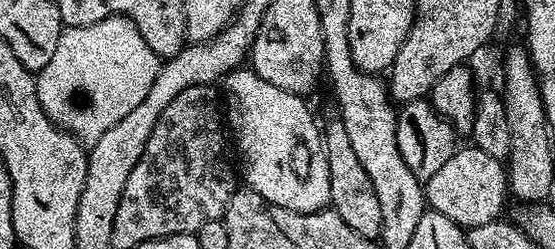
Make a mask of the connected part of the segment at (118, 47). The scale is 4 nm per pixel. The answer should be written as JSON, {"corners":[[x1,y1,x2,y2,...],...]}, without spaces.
{"corners":[[115,16,87,26,67,26,56,44,56,52,52,52,52,60,48,60,43,70,37,71,38,99,43,112,54,123,89,148,112,128,112,124,124,120,124,116,148,96,148,88,152,88,152,80,156,80,159,65,158,54,148,48,144,36,140,36,130,18]]}

